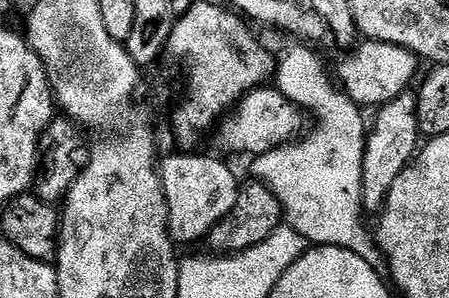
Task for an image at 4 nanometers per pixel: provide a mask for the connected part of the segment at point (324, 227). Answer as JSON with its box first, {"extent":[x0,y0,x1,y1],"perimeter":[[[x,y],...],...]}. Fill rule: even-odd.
{"extent":[250,41,384,267],"perimeter":[[[287,41],[277,51],[274,86],[315,118],[315,128],[298,141],[286,143],[276,151],[254,156],[250,160],[256,180],[266,183],[281,201],[286,226],[308,244],[316,247],[349,249],[370,267],[384,266],[383,252],[369,232],[363,228],[363,198],[361,197],[361,165],[367,144],[368,128],[363,127],[363,115],[358,103],[337,86],[332,72],[327,72],[318,50],[295,41]]]}

